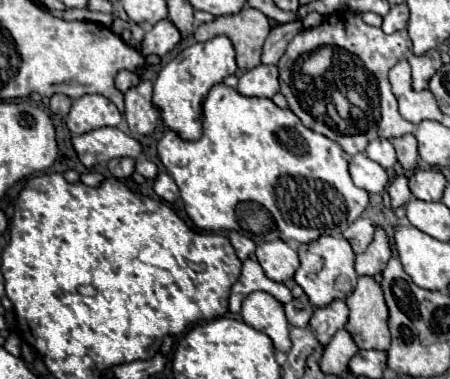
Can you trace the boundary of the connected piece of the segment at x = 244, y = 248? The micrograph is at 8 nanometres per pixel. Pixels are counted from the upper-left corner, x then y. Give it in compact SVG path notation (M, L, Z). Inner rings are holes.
M230 233L230 241L232 241L232 247L236 249L236 255L240 261L254 255L254 243L248 237L244 237L240 233Z

